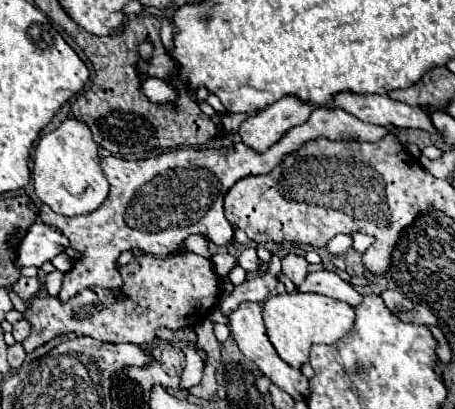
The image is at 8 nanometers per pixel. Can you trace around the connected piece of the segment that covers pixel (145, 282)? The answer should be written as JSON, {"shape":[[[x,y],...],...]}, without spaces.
{"shape":[[[135,254],[123,268],[121,292],[109,292],[107,288],[87,288],[73,296],[65,304],[57,296],[33,298],[25,318],[31,322],[31,336],[23,340],[25,352],[33,352],[55,336],[83,334],[103,342],[131,342],[139,346],[151,346],[155,330],[165,326],[169,330],[193,328],[211,314],[213,306],[221,300],[221,278],[217,276],[213,262],[197,254],[177,254],[167,258],[155,258],[149,254]]]}

